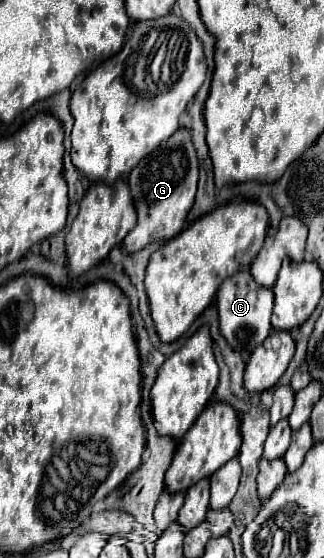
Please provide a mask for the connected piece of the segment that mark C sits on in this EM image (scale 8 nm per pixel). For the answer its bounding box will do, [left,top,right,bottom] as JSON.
[217,269,273,359]

